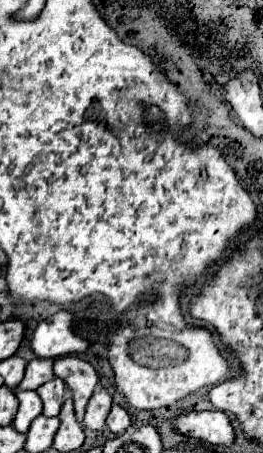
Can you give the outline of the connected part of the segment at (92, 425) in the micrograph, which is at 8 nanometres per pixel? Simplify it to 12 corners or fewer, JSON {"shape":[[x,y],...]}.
{"shape":[[105,389],[95,391],[87,403],[83,425],[105,425],[111,397]]}

